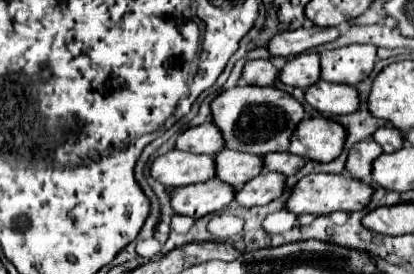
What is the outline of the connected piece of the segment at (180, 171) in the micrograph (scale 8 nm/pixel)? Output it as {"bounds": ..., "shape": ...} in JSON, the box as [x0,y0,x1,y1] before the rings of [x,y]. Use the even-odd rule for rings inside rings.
{"bounds":[150,151,214,187],"shape":[[[168,151],[152,161],[150,175],[164,187],[182,187],[212,179],[214,159],[210,155],[194,155],[184,151]]]}

